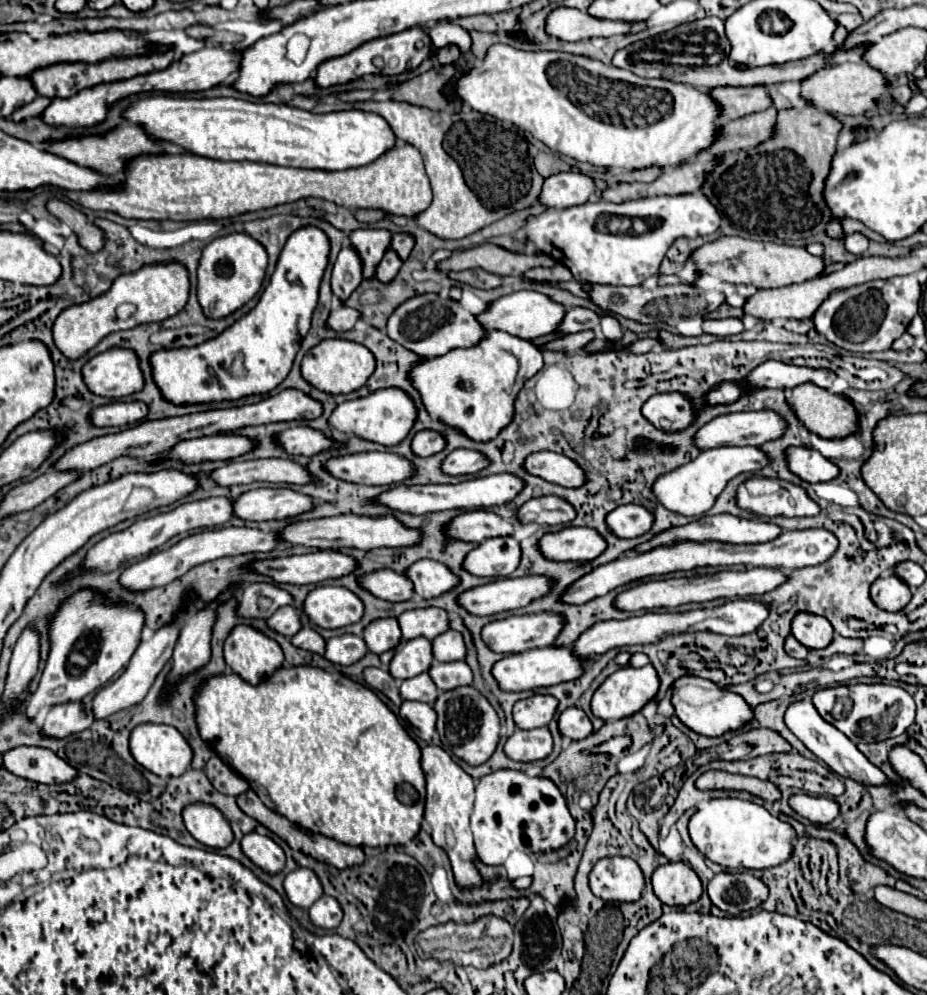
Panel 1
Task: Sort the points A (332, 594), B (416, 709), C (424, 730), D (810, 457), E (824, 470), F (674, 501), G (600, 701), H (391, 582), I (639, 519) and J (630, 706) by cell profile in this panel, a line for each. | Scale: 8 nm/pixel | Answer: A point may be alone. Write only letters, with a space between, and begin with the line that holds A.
A
B C
D E
F
G J
H
I

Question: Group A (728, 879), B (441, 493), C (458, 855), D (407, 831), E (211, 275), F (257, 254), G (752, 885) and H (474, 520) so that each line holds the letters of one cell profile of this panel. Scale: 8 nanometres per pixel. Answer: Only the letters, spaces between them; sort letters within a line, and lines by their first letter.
A G
B
C
D
E F
H

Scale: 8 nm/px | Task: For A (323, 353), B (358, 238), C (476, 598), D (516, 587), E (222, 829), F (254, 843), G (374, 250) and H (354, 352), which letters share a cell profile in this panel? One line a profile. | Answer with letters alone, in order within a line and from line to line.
A H
B G
C D
E
F

